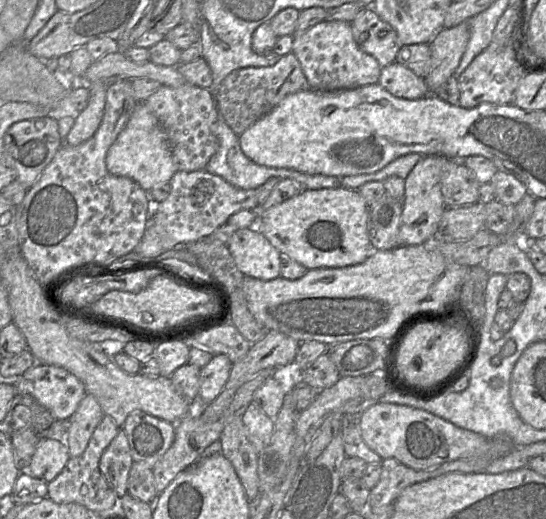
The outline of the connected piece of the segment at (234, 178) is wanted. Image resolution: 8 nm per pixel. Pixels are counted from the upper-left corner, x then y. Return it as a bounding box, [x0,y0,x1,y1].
[206,113,294,189]

